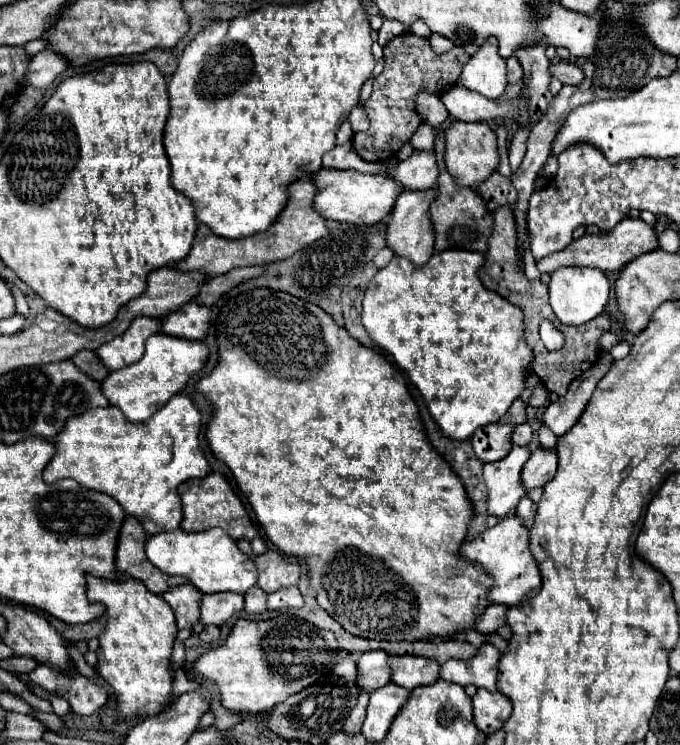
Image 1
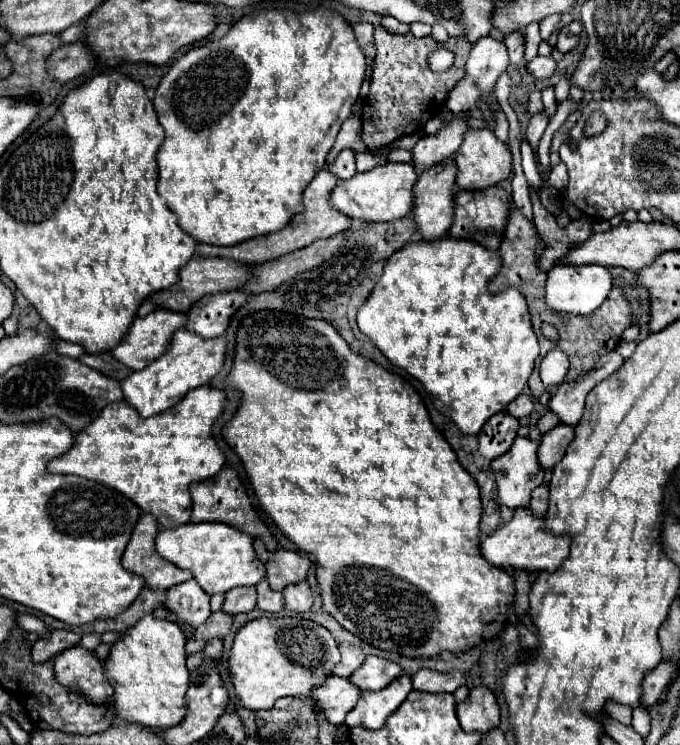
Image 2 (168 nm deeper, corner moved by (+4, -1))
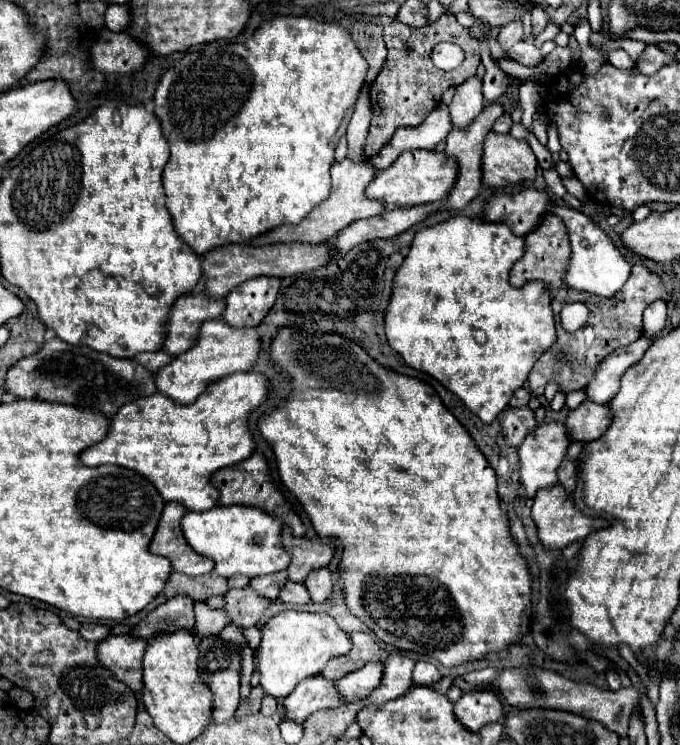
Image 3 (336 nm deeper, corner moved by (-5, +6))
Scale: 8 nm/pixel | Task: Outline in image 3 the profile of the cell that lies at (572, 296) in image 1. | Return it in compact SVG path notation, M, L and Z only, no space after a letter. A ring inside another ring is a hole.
M553 204L551 212L557 214L569 230L571 236L571 262L569 262L569 270L567 270L567 284L575 290L585 290L597 296L613 296L621 290L621 286L627 282L629 272L631 272L631 264L627 262L627 258L621 254L621 250L613 244L613 238L601 230L601 226L597 222L593 222L589 216L565 206L565 204Z

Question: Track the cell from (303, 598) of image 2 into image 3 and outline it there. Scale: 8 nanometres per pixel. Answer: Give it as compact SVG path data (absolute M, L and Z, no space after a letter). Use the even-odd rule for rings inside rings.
M319 568L319 570L311 572L305 580L305 586L307 586L313 602L325 602L333 590L329 568Z

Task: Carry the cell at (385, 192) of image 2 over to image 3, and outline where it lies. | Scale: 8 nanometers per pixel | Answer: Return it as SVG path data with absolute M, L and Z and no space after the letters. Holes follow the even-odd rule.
M409 150L403 152L387 170L379 170L367 188L367 196L391 206L417 206L441 202L449 196L457 178L457 160L435 150Z

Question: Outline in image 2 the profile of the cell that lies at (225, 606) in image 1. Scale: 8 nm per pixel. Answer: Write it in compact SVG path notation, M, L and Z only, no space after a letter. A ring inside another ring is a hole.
M234 587L234 591L226 593L222 611L228 615L246 613L256 607L256 589L254 587Z

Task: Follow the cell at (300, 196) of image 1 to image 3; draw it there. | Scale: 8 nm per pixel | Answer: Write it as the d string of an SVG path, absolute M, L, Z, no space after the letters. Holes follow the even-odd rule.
M345 158L343 162L335 162L331 166L331 178L333 178L333 190L331 196L321 202L315 210L309 212L309 216L305 220L301 220L299 224L285 224L279 226L259 238L255 238L251 244L255 246L265 246L265 244L277 244L277 242L291 242L291 240L303 240L303 242L329 242L331 238L337 236L337 232L341 232L345 226L349 226L355 220L363 220L363 218L371 218L377 216L385 210L385 204L379 200L371 200L365 194L365 188L371 184L371 180L375 178L375 168L371 166L371 162L353 162L349 158Z

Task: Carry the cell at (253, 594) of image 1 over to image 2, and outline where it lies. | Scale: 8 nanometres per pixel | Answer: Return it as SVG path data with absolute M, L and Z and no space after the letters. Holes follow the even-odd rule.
M264 579L256 585L256 591L258 591L258 603L256 603L258 609L268 611L268 613L278 613L278 611L284 609L282 595L270 591L270 587L268 587L268 583Z

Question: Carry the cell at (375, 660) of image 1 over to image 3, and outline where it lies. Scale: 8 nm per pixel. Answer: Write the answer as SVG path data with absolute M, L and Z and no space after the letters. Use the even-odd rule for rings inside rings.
M313 676L299 682L295 692L283 698L281 704L285 708L285 718L301 724L311 712L323 710L323 708L337 708L339 704L345 704L345 702L335 692L333 680L327 680L323 676Z

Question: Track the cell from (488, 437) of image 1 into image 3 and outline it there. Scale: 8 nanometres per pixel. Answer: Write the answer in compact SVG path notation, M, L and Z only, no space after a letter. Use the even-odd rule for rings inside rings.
M529 406L507 408L501 414L501 426L503 426L503 436L505 436L507 444L519 446L523 442L523 438L537 426L537 420Z

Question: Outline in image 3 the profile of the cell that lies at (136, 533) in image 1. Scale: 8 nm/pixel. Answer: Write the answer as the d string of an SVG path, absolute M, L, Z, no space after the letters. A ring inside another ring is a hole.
M169 502L163 510L161 522L157 526L155 538L149 546L151 554L159 554L171 560L173 570L183 572L187 576L199 576L213 570L215 562L209 558L197 556L193 548L189 548L183 532L181 532L181 518L187 514L187 508L181 502Z

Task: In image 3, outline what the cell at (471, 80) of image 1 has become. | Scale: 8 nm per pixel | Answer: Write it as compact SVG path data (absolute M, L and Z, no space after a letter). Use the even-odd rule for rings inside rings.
M511 20L509 24L505 24L501 28L499 44L503 48L511 48L515 42L521 42L521 40L523 40L523 24L521 24L521 20Z

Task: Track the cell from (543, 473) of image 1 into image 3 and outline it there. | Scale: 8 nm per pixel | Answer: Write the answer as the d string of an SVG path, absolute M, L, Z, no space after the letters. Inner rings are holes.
M585 400L579 408L571 410L567 416L567 430L571 432L573 442L589 442L597 440L611 424L611 408L609 404L595 404Z

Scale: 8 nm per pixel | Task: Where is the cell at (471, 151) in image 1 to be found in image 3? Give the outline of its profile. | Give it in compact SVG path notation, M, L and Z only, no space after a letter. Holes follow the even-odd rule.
M489 132L483 150L483 184L491 188L533 180L537 174L537 158L527 140Z

